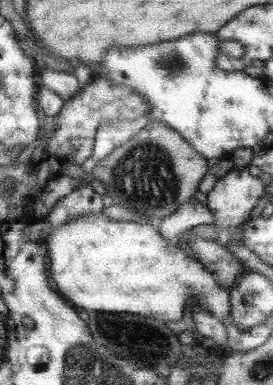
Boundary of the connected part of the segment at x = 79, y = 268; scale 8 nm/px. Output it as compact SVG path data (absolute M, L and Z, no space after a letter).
M93 212L90 216L81 216L64 226L53 228L46 240L50 249L50 270L54 284L70 302L80 310L96 312L126 312L144 318L158 320L182 320L186 310L205 308L210 310L218 320L226 320L233 308L230 289L219 285L216 275L204 264L160 233L151 224L138 221L122 221L109 218L105 212Z

